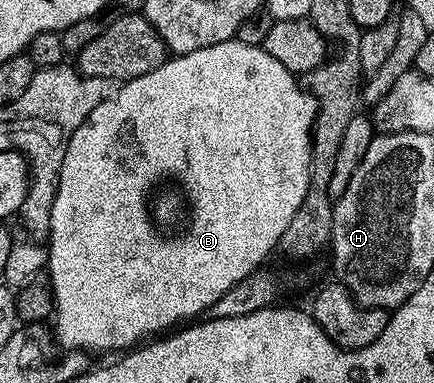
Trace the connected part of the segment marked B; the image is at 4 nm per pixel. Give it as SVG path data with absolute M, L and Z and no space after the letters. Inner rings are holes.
M236 40L211 44L211 48L166 57L155 72L147 72L147 76L135 76L135 80L120 83L114 95L103 100L79 124L63 155L47 237L47 273L53 289L51 315L57 321L56 341L64 349L83 350L94 355L105 354L108 350L128 351L154 336L164 335L204 315L215 300L223 296L223 292L235 288L235 284L239 284L254 270L262 269L264 262L261 261L273 249L278 249L283 232L287 232L295 212L299 212L309 187L317 101L302 83L300 86L297 82L300 82L298 75L283 68L283 64L268 54L264 46L252 46Z

